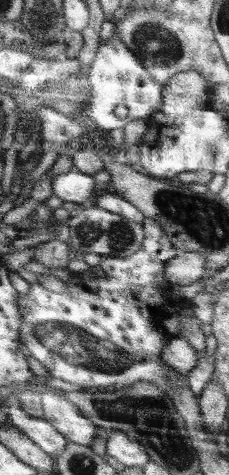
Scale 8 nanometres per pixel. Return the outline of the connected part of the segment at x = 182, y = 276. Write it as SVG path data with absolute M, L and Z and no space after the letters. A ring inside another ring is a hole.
M198 252L178 253L165 263L165 276L172 285L190 285L202 279L205 272L205 255Z

